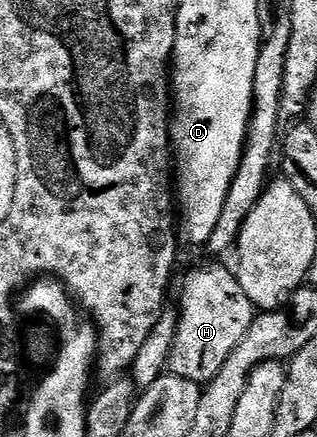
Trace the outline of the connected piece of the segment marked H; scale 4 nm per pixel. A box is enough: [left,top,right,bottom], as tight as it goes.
[168,266,257,384]

